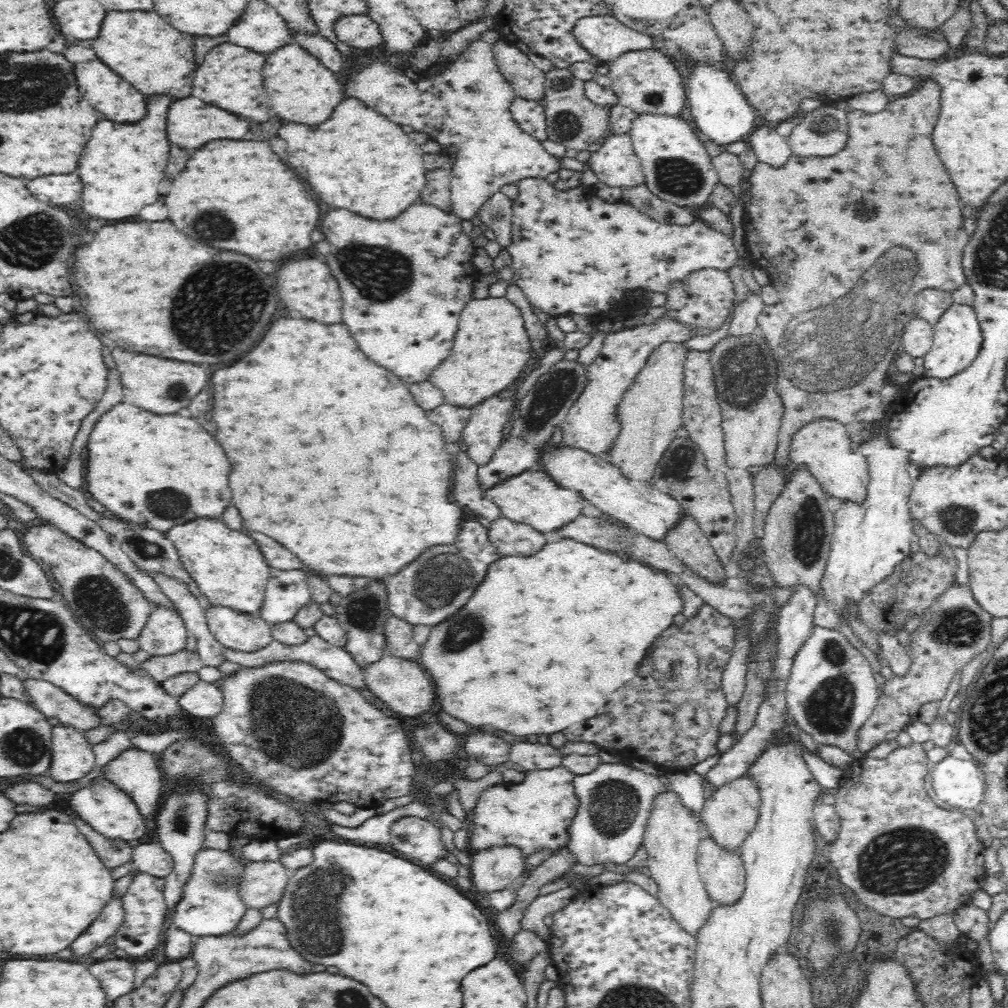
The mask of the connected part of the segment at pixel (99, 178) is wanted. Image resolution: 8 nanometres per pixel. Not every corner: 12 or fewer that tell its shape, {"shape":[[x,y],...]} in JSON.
{"shape":[[168,98],[138,124],[100,122],[80,160],[80,206],[100,220],[160,198]]}

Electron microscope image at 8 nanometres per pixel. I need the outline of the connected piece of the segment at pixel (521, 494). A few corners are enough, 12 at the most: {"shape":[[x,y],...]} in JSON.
{"shape":[[532,469],[484,498],[542,534],[581,515],[584,499]]}

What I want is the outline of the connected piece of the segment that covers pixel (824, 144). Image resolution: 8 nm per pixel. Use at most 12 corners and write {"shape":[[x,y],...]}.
{"shape":[[822,106],[787,136],[792,154],[846,148],[846,110]]}

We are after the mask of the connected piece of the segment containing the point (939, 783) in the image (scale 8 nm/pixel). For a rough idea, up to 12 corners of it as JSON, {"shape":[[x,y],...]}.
{"shape":[[948,753],[930,771],[938,804],[968,812],[985,780]]}

